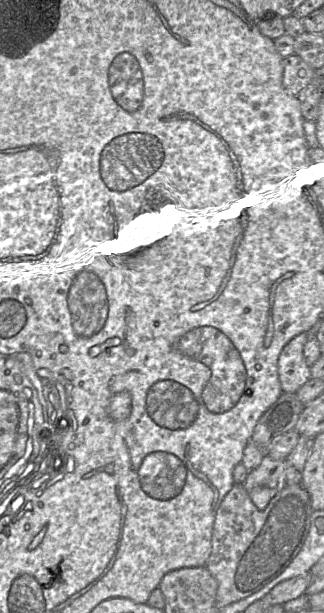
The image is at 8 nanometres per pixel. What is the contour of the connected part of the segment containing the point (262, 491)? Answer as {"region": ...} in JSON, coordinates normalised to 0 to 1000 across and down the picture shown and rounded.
{"region":[[[818,742],[806,757],[772,770],[747,790],[784,824],[812,832],[883,793],[880,754]]]}

